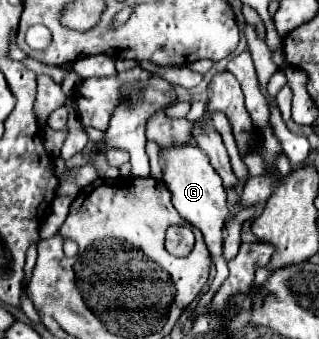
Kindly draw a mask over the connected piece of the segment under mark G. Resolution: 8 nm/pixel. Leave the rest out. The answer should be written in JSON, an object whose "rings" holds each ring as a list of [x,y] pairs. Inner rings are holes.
{"rings":[[[185,143],[183,147],[175,145],[175,147],[169,147],[169,149],[163,149],[161,159],[163,159],[163,173],[165,173],[163,183],[167,185],[167,189],[173,195],[175,209],[179,211],[179,215],[183,219],[187,219],[193,227],[197,227],[203,233],[205,243],[209,247],[209,253],[211,253],[211,257],[215,261],[215,267],[217,267],[217,275],[215,275],[209,291],[199,299],[197,315],[195,315],[195,317],[199,317],[229,275],[227,263],[221,257],[221,253],[223,253],[223,227],[225,227],[225,221],[229,219],[229,209],[227,209],[227,203],[225,203],[225,189],[221,185],[219,175],[211,167],[211,163],[207,159],[207,153],[201,147],[197,147],[195,143]]]}

